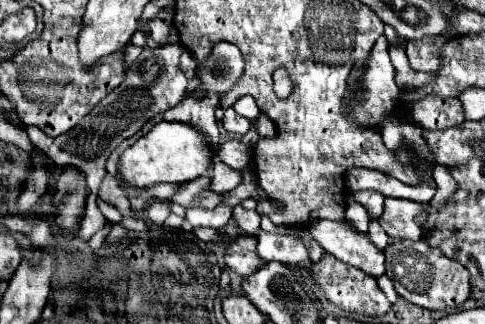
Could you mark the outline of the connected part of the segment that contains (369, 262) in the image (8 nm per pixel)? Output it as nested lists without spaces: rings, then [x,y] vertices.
[[[314,221],[310,223],[310,233],[340,261],[358,267],[370,277],[384,273],[384,253],[372,245],[368,235],[356,233],[346,221]]]

